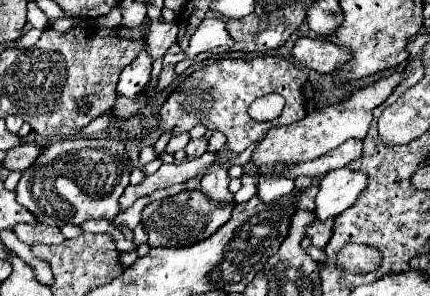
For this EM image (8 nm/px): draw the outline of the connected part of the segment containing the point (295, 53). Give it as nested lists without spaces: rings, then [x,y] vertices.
[[[300,37],[292,47],[292,57],[294,61],[318,73],[332,73],[350,59],[350,53],[344,47],[338,47],[336,43],[322,37]]]

